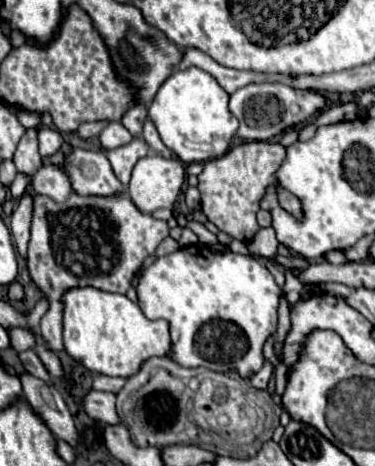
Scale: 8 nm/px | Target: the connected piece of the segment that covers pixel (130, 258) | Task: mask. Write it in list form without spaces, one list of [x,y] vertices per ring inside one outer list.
[[[34,195],[34,217],[28,243],[28,271],[32,281],[44,291],[50,299],[50,309],[40,321],[40,335],[46,349],[58,353],[62,351],[62,293],[72,287],[96,287],[112,293],[126,293],[134,273],[142,267],[144,259],[156,251],[156,247],[168,237],[166,221],[154,219],[148,213],[142,213],[130,197],[82,197],[70,195],[64,203],[54,203],[44,195]]]

